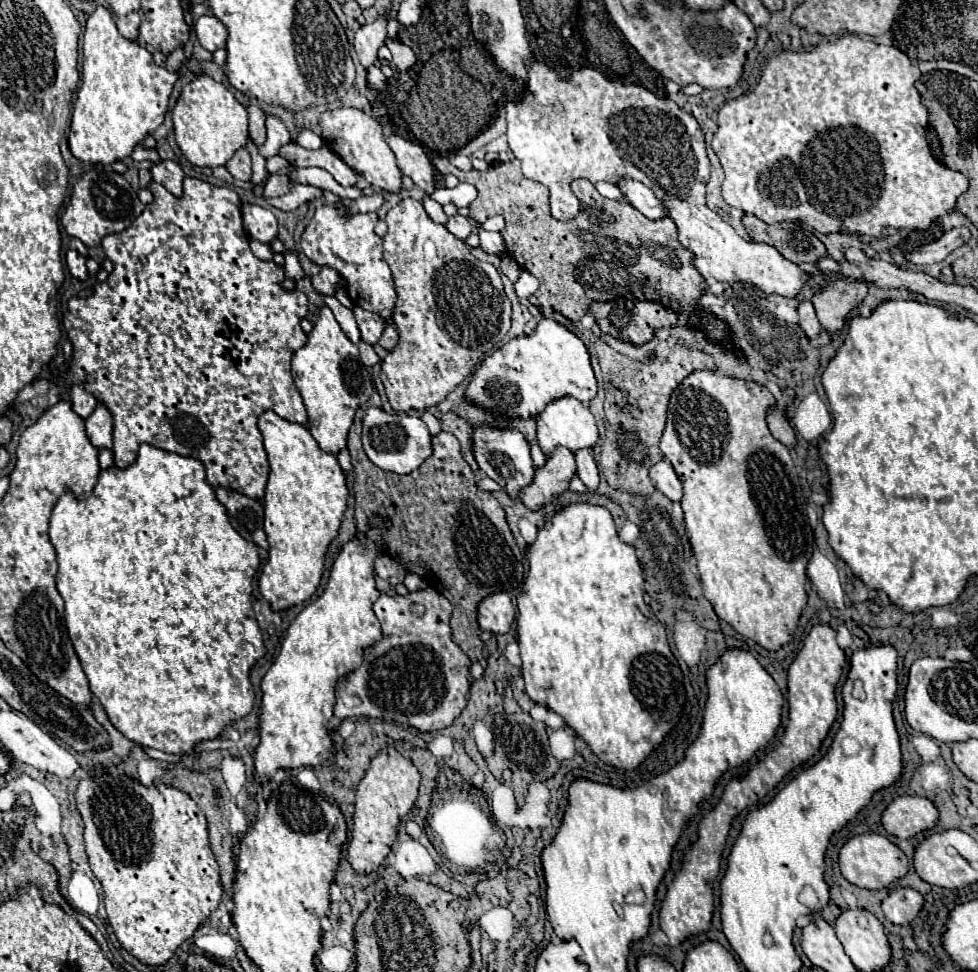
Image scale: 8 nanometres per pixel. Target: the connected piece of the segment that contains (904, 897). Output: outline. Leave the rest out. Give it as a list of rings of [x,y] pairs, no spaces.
[[[895,888],[883,900],[883,912],[893,924],[909,924],[923,906],[923,896],[915,888]]]

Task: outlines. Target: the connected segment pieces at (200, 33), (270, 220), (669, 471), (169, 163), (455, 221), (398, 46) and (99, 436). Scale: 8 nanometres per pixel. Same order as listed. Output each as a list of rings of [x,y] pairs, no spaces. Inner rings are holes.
[[[201,16],[195,22],[195,32],[197,32],[197,40],[199,44],[209,50],[215,52],[217,48],[225,48],[227,42],[227,28],[223,26],[223,22],[219,22],[215,16]]]
[[[243,204],[243,226],[245,232],[259,240],[259,242],[271,242],[277,236],[277,218],[271,210],[261,208],[259,204]]]
[[[661,458],[657,464],[653,464],[649,474],[651,474],[651,480],[655,482],[657,490],[661,490],[671,500],[681,500],[681,494],[683,494],[681,482],[667,458]]]
[[[161,160],[157,164],[153,164],[151,168],[151,174],[153,174],[153,180],[163,184],[171,194],[175,196],[181,196],[181,186],[183,186],[183,170],[179,168],[179,164],[175,164],[173,160]]]
[[[461,214],[451,216],[445,226],[447,226],[447,230],[449,230],[451,234],[455,234],[455,236],[461,238],[461,240],[465,240],[465,238],[471,234],[471,230],[473,230],[469,218],[465,218],[465,216],[461,216]]]
[[[387,38],[387,40],[385,40],[385,46],[391,50],[393,62],[395,62],[395,66],[397,66],[399,70],[407,70],[407,68],[411,68],[411,66],[415,64],[415,54],[413,54],[413,50],[411,50],[409,46],[405,46],[403,42],[399,42],[397,38]]]
[[[99,404],[93,414],[85,420],[85,426],[87,426],[87,434],[91,438],[91,442],[97,446],[97,448],[103,448],[103,446],[111,446],[113,442],[113,418],[111,418],[111,412],[107,410],[105,404]]]

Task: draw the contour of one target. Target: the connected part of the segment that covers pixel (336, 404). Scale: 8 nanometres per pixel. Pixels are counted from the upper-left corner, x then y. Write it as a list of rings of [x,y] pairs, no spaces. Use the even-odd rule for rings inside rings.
[[[323,306],[319,312],[319,320],[315,322],[309,340],[303,348],[293,354],[291,360],[293,380],[303,396],[307,416],[309,416],[309,430],[321,450],[337,454],[347,444],[349,428],[353,426],[353,418],[359,406],[367,404],[371,396],[371,378],[367,368],[359,358],[359,348],[353,344],[343,330],[339,328],[333,312]]]

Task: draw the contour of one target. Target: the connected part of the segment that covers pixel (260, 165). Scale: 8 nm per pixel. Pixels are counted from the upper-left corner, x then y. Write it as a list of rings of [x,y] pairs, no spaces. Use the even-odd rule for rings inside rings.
[[[249,138],[247,142],[247,148],[251,152],[251,158],[253,158],[253,178],[251,178],[251,184],[265,184],[267,178],[269,178],[269,172],[265,168],[265,158],[259,154],[259,146],[253,142],[253,138]]]

